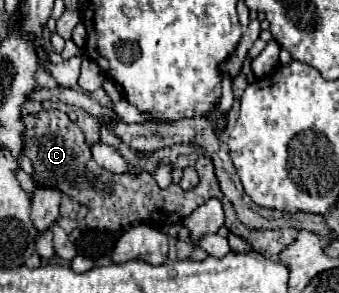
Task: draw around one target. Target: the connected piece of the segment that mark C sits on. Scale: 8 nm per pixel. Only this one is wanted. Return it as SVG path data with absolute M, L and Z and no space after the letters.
M58 109L40 111L36 115L26 115L22 119L24 125L24 149L22 153L32 161L34 173L32 181L36 187L58 189L58 185L68 185L68 197L80 205L90 209L90 229L100 231L120 231L134 223L154 223L158 227L172 225L184 221L196 207L200 207L206 199L218 197L226 211L226 227L230 233L242 237L248 245L260 251L266 257L278 255L284 247L288 247L296 239L296 229L248 229L236 219L236 211L232 203L220 193L218 179L214 175L214 165L210 157L200 157L196 161L196 171L200 175L200 183L194 189L180 189L172 183L166 189L160 189L152 175L148 173L122 173L114 175L94 163L90 147L84 139L82 129L68 119L66 113Z

